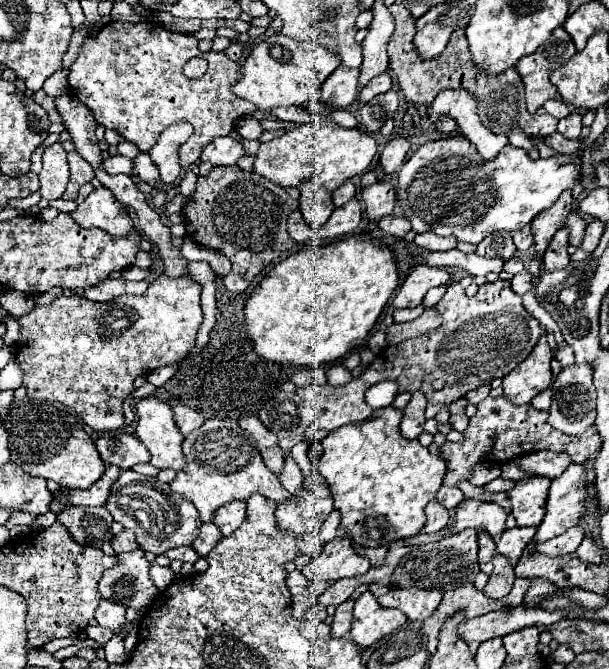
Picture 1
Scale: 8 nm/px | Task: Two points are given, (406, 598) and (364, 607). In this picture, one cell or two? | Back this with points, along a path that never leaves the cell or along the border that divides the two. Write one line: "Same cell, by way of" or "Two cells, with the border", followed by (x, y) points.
Two cells, with the border (377, 598), (378, 603), (382, 607), (400, 609), (400, 611), (402, 611), (402, 613), (406, 615), (408, 623)

